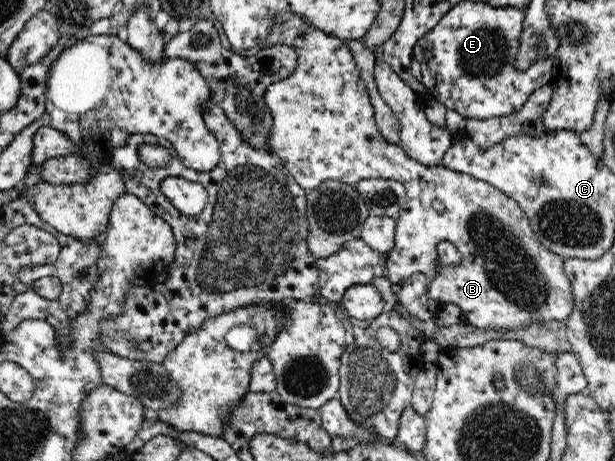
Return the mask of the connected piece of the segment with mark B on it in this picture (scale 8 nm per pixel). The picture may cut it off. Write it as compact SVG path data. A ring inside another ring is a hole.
M312 28L311 31L304 33L303 43L304 47L300 49L297 66L292 72L292 75L289 75L286 79L280 80L279 82L273 83L264 90L264 104L268 106L268 110L270 110L270 114L272 114L272 120L274 120L274 123L272 123L272 131L270 131L270 139L268 139L268 148L270 148L270 152L274 156L279 158L284 168L290 172L294 180L305 190L311 190L314 186L318 186L321 182L326 180L338 181L352 186L358 184L362 179L392 179L402 183L402 186L404 186L407 191L407 201L409 205L406 205L404 209L400 210L395 219L395 247L392 247L392 251L383 256L381 260L380 271L385 272L387 281L389 281L390 284L403 284L413 273L420 272L428 274L428 276L430 276L430 298L440 305L455 303L462 310L463 323L479 327L480 329L497 329L498 331L502 331L502 329L520 329L520 327L530 325L530 323L544 323L544 321L552 321L552 319L554 321L566 322L568 315L572 313L573 303L571 283L563 270L565 257L553 254L552 251L549 251L538 242L535 233L532 231L531 223L525 211L518 205L518 202L498 188L484 181L472 178L472 175L462 174L442 165L436 167L424 166L423 163L419 163L419 161L408 157L408 154L404 152L399 145L389 143L381 135L380 129L375 121L375 112L372 103L370 103L367 87L361 78L360 70L356 65L356 60L348 44L344 43L342 39L320 31L318 28ZM442 241L449 241L458 248L458 252L461 254L459 266L448 266L447 268L434 270L438 257L436 248Z

